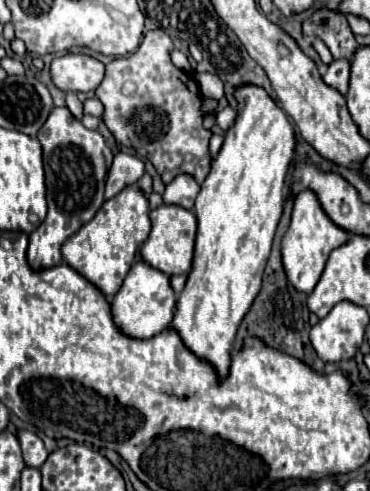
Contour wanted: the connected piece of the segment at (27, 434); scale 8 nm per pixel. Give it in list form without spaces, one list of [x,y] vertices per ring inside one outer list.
[[[17,429],[17,435],[19,435],[17,439],[21,443],[25,463],[29,467],[41,467],[43,461],[47,459],[47,449],[43,441],[33,431],[27,431],[27,429]]]

